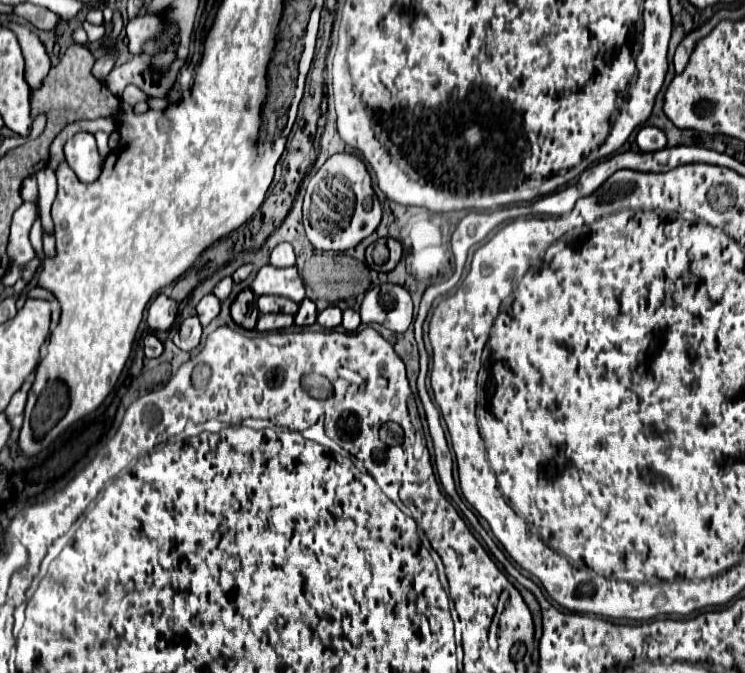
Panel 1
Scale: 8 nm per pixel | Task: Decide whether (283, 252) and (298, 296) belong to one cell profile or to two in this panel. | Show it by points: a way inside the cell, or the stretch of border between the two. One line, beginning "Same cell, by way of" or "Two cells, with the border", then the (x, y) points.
Two cells, with the border (268, 264), (271, 264), (273, 265), (273, 267), (278, 268), (295, 266)

